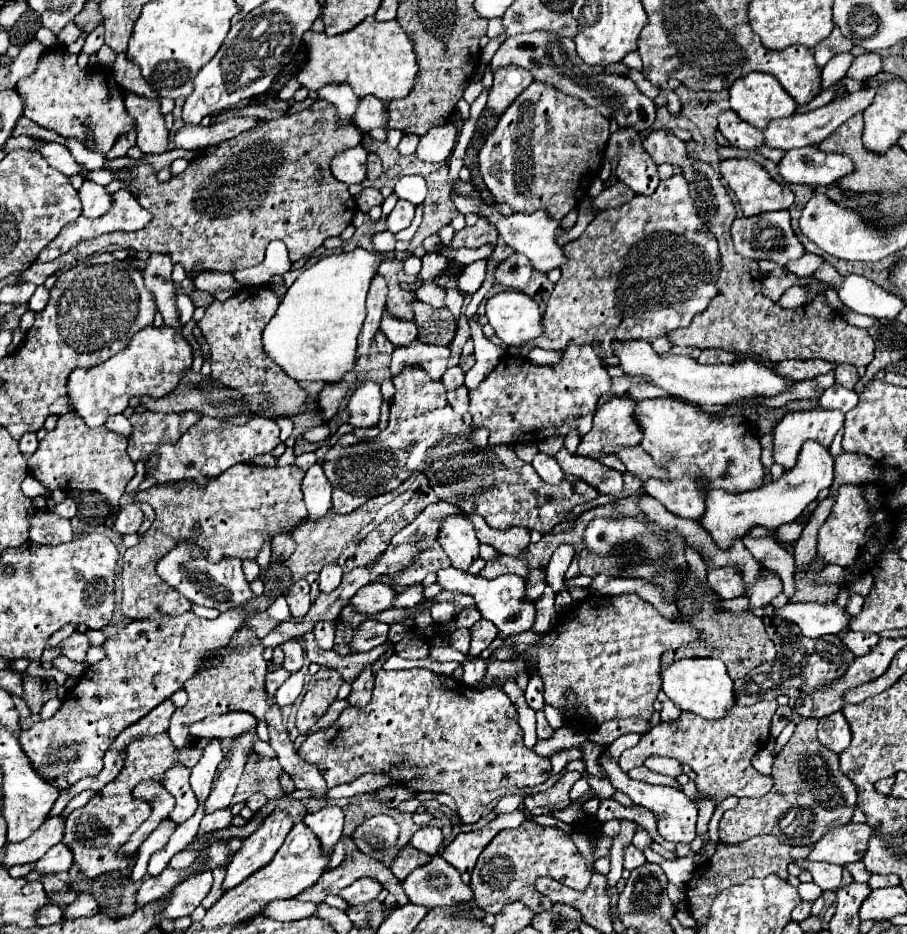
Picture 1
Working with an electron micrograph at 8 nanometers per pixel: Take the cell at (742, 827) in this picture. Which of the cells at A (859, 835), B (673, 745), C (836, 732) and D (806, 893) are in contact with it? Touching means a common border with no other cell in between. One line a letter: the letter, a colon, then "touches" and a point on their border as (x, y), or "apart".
A: touches (828, 830)
B: touches (761, 795)
C: touches (822, 743)
D: apart

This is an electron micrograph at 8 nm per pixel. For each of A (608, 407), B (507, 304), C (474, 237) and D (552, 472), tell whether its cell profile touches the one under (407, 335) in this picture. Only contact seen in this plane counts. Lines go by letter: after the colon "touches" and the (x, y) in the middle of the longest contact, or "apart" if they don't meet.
A: apart
B: apart
C: apart
D: apart

